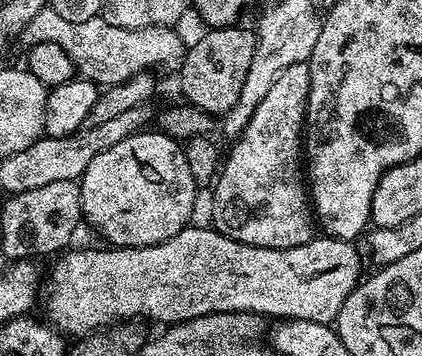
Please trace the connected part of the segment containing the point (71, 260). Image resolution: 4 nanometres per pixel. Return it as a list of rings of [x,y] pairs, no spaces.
[[[188,225],[168,241],[151,247],[106,245],[103,248],[82,247],[79,251],[70,249],[59,254],[53,260],[54,268],[50,271],[45,318],[66,337],[91,335],[102,327],[123,321],[155,319],[161,325],[173,325],[229,311],[249,311],[252,315],[263,317],[271,315],[274,321],[303,319],[330,325],[337,320],[344,301],[348,301],[364,275],[363,252],[358,252],[355,244],[348,239],[315,237],[304,245],[272,249],[244,245],[232,237],[221,235],[210,225],[194,226]]]

